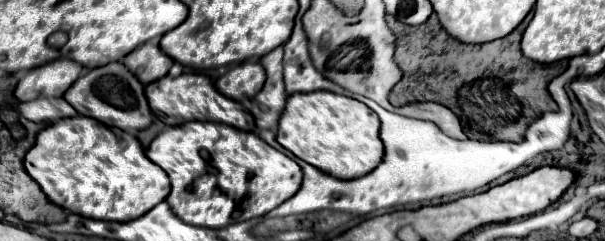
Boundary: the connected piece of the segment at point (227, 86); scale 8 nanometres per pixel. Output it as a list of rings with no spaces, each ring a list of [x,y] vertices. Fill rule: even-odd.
[[[244,62],[244,64],[238,64],[232,70],[228,70],[216,82],[216,88],[222,94],[226,94],[228,98],[234,98],[240,102],[246,98],[254,98],[258,94],[258,90],[262,88],[264,80],[266,80],[266,74],[260,64]]]

